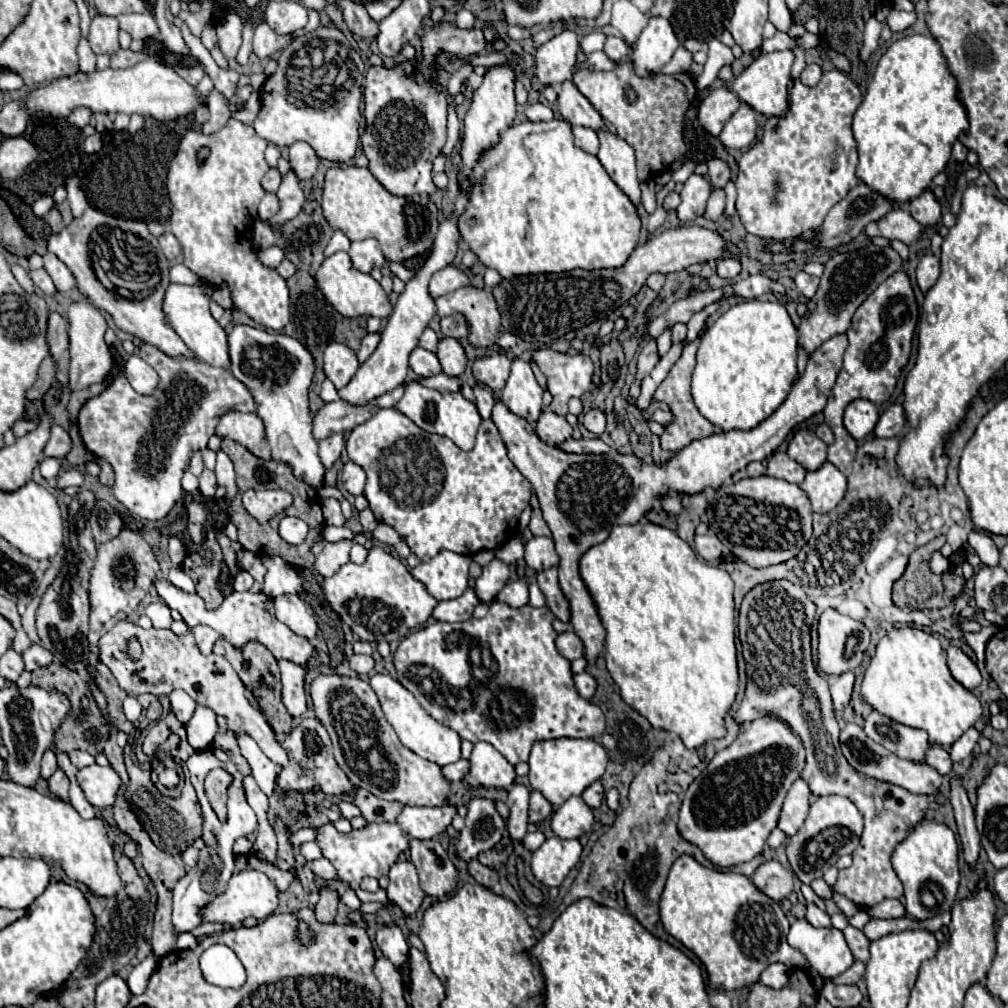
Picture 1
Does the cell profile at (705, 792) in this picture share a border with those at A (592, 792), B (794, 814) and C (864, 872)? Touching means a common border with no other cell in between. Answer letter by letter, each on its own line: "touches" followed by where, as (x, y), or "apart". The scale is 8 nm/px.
A: apart
B: touches (784, 799)
C: touches (790, 728)

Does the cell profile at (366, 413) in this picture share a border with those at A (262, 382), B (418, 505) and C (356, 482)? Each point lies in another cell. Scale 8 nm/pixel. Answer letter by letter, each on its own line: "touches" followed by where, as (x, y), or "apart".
A: touches (311, 429)
B: touches (372, 416)
C: apart

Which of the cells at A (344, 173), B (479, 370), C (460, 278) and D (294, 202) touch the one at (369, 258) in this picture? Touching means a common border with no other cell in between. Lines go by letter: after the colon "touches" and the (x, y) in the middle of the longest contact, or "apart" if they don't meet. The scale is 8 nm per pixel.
A: touches (378, 242)
B: apart
C: apart
D: apart

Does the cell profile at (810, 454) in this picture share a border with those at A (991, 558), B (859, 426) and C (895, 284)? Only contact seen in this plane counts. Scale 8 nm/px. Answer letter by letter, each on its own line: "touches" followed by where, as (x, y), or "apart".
A: apart
B: apart
C: touches (827, 453)

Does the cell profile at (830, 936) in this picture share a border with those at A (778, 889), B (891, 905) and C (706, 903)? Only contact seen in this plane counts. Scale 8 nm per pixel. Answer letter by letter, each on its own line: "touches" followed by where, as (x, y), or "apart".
A: apart
B: apart
C: touches (790, 944)

